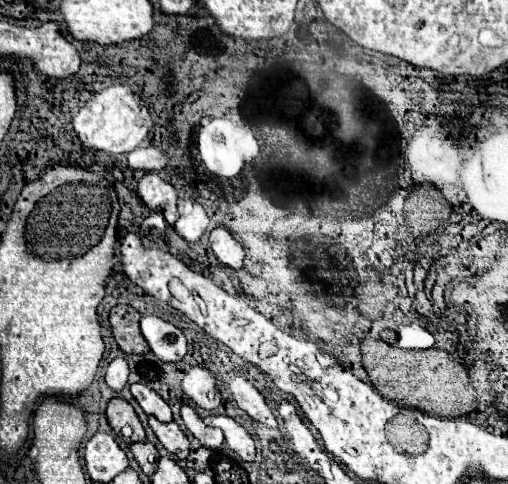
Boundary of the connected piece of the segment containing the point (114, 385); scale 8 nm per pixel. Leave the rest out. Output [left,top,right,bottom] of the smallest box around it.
[105,358,129,392]

